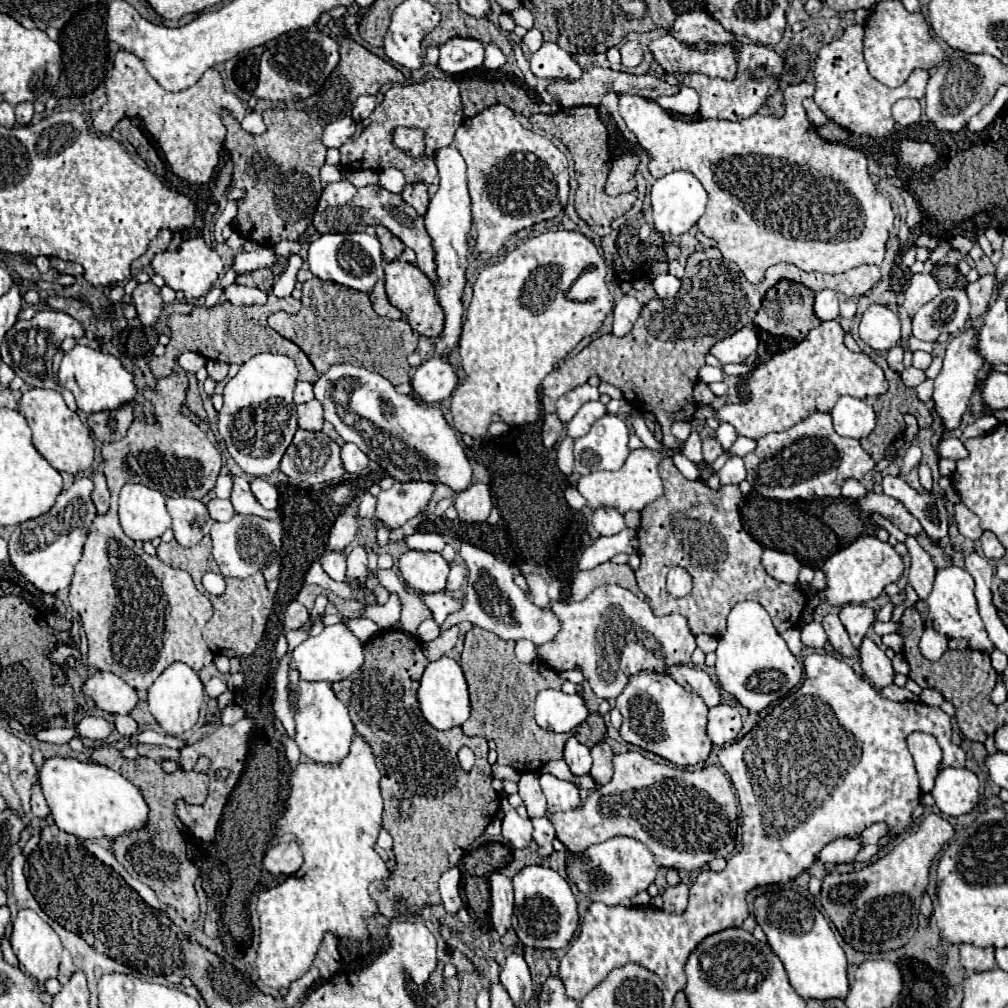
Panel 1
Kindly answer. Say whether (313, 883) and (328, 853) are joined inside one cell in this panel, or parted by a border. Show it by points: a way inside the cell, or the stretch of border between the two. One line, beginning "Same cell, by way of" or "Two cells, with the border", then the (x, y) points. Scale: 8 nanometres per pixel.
Same cell, by way of (327, 873)

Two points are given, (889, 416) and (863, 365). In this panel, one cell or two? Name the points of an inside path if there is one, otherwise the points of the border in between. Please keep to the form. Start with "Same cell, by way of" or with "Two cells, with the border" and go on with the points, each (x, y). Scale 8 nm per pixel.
Two cells, with the border (866, 400), (866, 398), (872, 396), (884, 395), (888, 391), (888, 381), (884, 371), (877, 365), (872, 356)

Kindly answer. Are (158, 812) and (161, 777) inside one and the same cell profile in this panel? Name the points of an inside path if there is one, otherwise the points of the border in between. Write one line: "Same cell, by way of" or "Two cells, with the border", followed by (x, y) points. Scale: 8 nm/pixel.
Same cell, by way of (159, 795)

